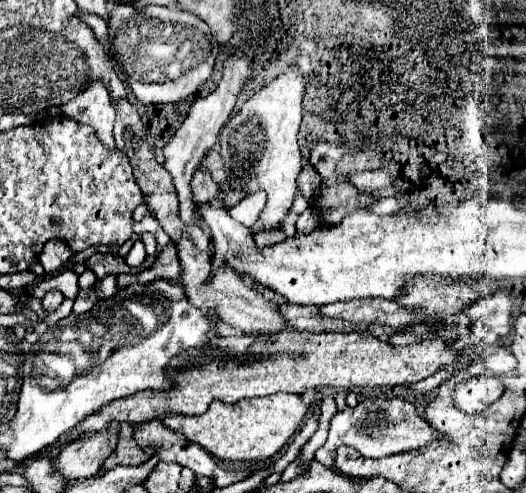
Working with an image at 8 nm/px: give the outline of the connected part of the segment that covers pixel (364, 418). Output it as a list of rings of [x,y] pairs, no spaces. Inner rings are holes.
[[[389,398],[389,400],[367,400],[367,402],[359,402],[357,408],[345,408],[343,412],[337,412],[331,418],[331,426],[329,426],[329,438],[327,442],[315,452],[315,460],[333,466],[333,458],[337,448],[343,446],[353,446],[355,450],[359,450],[363,456],[367,458],[383,458],[389,454],[399,454],[399,452],[407,452],[407,450],[415,450],[425,446],[427,442],[439,438],[439,432],[435,432],[413,408],[413,404],[401,400],[401,398]]]

